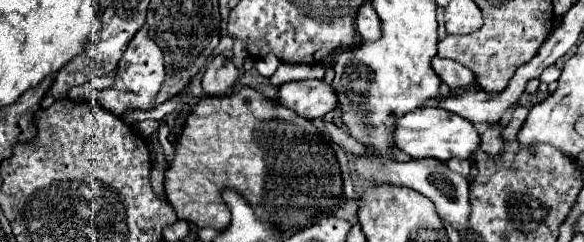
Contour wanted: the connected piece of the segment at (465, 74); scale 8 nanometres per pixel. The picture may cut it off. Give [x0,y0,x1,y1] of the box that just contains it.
[433,56,477,88]

